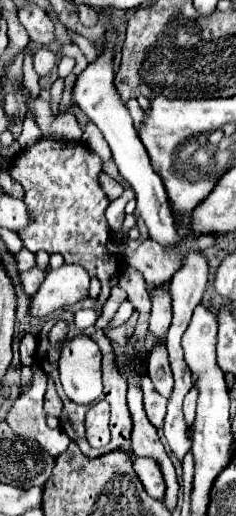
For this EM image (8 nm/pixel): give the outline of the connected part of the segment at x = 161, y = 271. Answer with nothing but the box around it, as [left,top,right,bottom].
[125,237,215,293]

